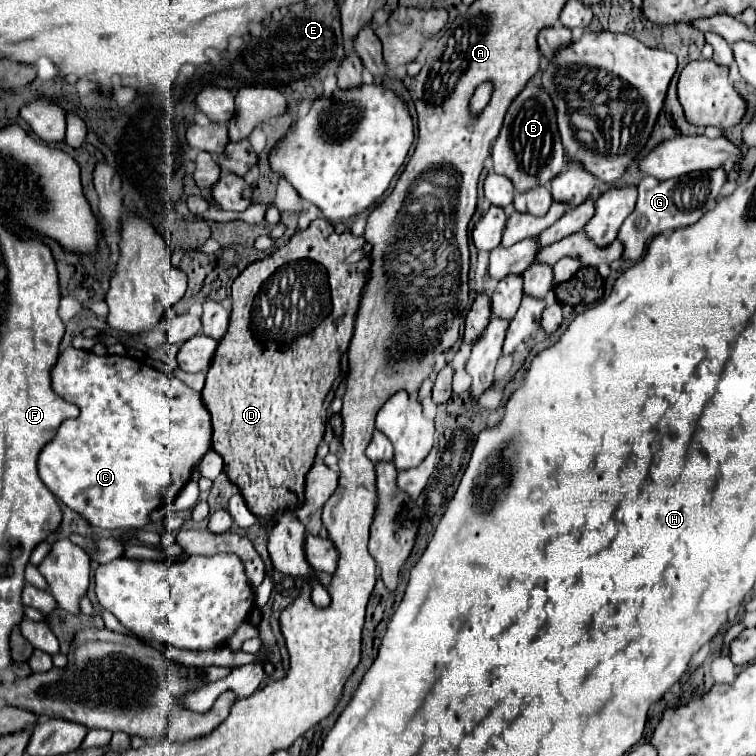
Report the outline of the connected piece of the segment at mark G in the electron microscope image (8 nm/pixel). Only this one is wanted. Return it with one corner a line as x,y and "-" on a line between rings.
725,169
681,175
677,179
667,179
667,181
643,177
641,183
637,185
639,191
637,205
633,213
623,221
617,235
617,239
623,243
623,257
629,261
637,261
645,253
647,243
655,235
697,223
707,213
707,205
711,205
711,201
713,203
717,201
723,183
725,183

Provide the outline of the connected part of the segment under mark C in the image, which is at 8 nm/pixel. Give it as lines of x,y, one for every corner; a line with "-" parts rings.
67,347
59,355
59,359
51,371
51,387
61,399
79,405
81,415
77,419
65,419
61,423
57,435
41,449
39,477
51,489
51,493
55,497
59,497
67,507
71,507
79,515
83,515
91,525
97,525
101,529
139,529
139,527
143,527
149,521
149,513
161,505
161,495
169,491
169,499
175,499
175,495
181,491
181,487
191,479
191,473
193,473
195,465
199,463
199,459
211,449
211,415
209,415
209,411
205,411
199,393
193,391
191,387
187,387
181,379
167,375
159,369
153,369
133,357
127,357
127,355
103,355
101,357
101,355
95,355
93,351

